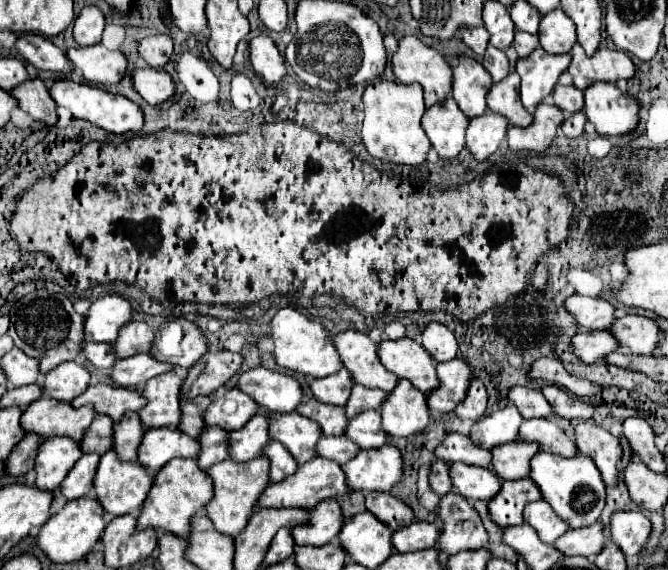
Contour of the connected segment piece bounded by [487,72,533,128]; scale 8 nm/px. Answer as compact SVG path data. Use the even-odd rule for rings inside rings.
M511 72L503 82L497 82L491 86L487 94L487 106L491 112L497 112L505 116L515 126L529 126L533 122L533 116L523 108L519 102L519 74Z

